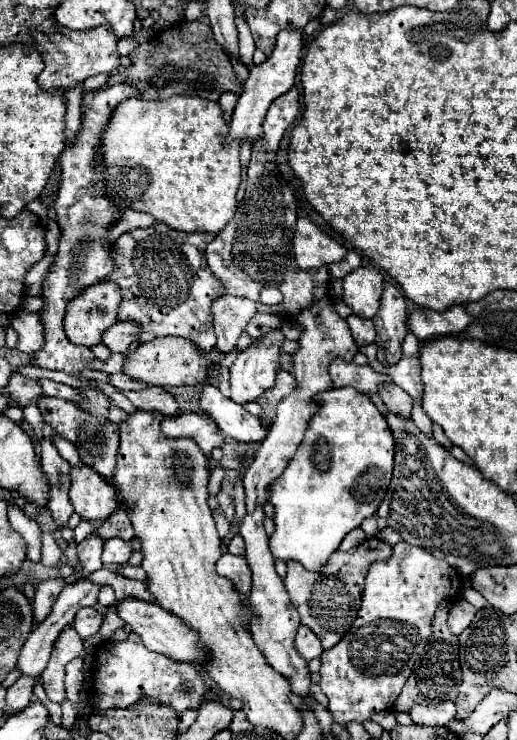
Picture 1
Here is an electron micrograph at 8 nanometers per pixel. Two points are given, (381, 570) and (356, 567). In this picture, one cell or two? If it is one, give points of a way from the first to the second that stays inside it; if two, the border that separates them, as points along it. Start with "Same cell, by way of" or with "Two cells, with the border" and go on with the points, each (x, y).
Two cells, with the border (337, 645), (349, 631), (349, 628), (352, 627), (358, 616), (365, 578), (369, 568), (376, 561), (387, 561), (390, 559), (393, 548)

